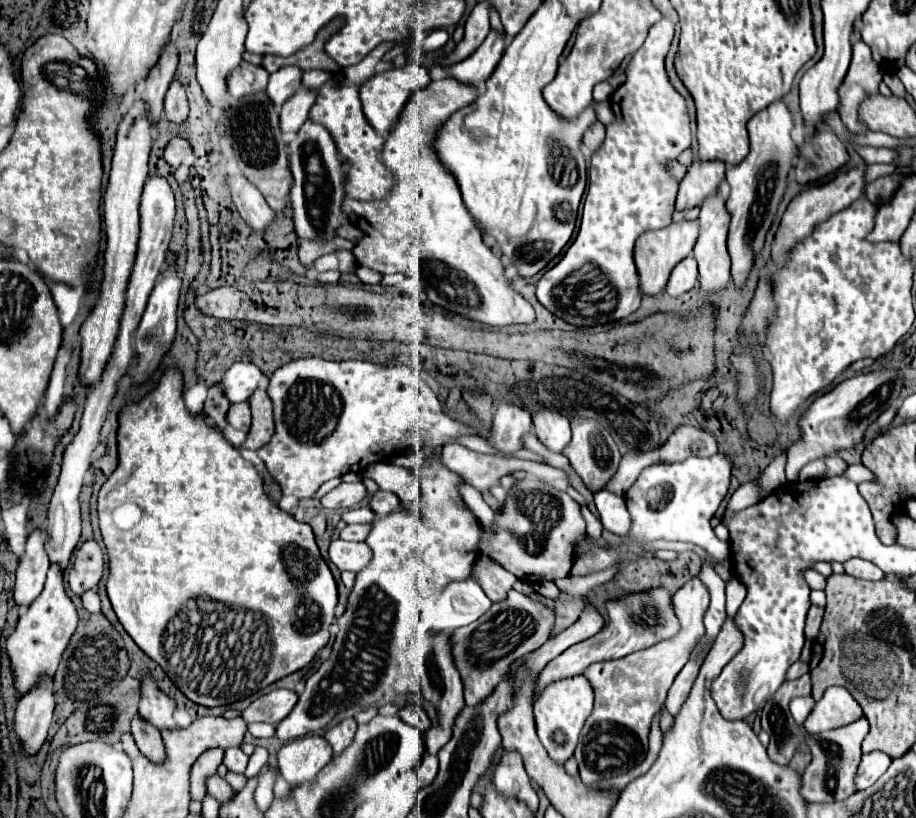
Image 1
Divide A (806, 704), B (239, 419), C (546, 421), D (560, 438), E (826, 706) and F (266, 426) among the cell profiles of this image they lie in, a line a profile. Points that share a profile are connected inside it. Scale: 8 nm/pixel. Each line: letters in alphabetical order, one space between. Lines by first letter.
A
B
C D
E
F

